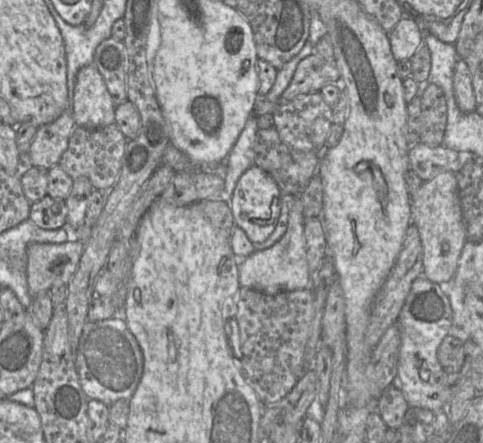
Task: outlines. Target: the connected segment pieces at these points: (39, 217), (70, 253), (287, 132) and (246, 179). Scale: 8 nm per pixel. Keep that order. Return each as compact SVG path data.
M44 196L41 200L31 204L29 219L41 229L61 228L67 220L65 200Z
M85 242L31 243L27 247L27 283L34 298L53 285L68 284L74 275Z
M320 91L302 94L280 103L273 113L274 125L281 140L288 146L315 153L323 153L331 128L332 108L324 101Z
M252 165L239 178L230 199L234 223L252 243L265 241L274 231L281 213L282 192L273 177Z

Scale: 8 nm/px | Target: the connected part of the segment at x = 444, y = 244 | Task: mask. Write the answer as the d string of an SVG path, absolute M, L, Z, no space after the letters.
M442 172L429 181L423 181L411 200L410 213L411 223L417 227L423 247L422 275L433 283L446 286L456 274L467 240L454 173Z

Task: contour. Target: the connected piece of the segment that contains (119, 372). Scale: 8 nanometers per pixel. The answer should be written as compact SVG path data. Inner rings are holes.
M112 317L85 323L75 353L75 365L86 396L110 406L117 400L130 400L133 396L143 374L144 356L126 320Z

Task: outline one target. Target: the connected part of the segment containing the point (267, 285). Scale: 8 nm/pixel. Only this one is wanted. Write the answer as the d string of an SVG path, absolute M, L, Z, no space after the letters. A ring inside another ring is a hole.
M300 195L288 196L288 224L285 234L270 248L255 250L246 258L239 259L239 284L273 295L282 291L311 289L306 243L304 238L304 216Z

